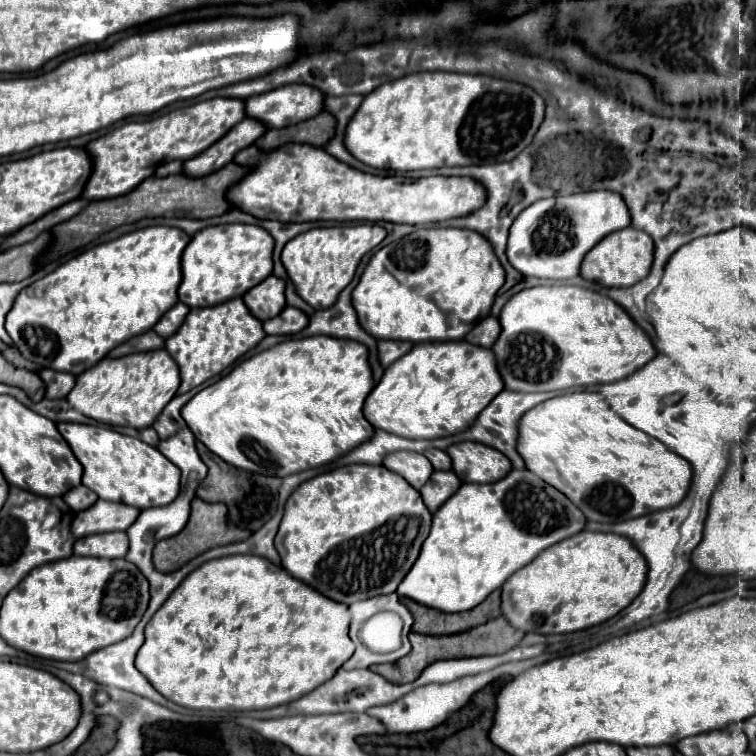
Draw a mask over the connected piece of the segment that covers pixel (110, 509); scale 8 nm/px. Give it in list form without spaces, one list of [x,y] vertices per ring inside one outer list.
[[[97,501],[87,511],[75,513],[71,523],[71,533],[75,539],[93,535],[93,533],[107,533],[107,531],[125,531],[139,515],[139,509],[113,503],[113,501]]]

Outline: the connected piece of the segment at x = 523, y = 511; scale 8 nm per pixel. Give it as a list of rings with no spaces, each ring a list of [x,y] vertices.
[[[513,469],[501,481],[487,485],[463,483],[459,491],[455,491],[455,495],[451,495],[451,499],[447,499],[447,503],[443,503],[439,511],[435,511],[431,533],[421,547],[421,555],[399,585],[397,593],[445,613],[469,611],[479,605],[489,593],[499,589],[505,579],[511,577],[517,569],[533,561],[543,549],[583,531],[583,527],[583,513],[561,491],[547,485],[527,469]]]

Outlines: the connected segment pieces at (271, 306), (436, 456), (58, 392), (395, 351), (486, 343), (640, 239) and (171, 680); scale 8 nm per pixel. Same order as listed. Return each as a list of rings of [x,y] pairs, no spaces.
[[[271,275],[263,283],[255,285],[251,291],[247,291],[243,295],[243,301],[259,321],[265,321],[265,319],[279,315],[279,311],[283,311],[283,307],[285,307],[283,291],[285,291],[285,281]]]
[[[427,449],[423,455],[427,455],[427,459],[433,465],[433,469],[441,469],[441,471],[451,469],[451,459],[449,459],[449,455],[445,451],[441,451],[441,449]]]
[[[43,369],[39,371],[39,377],[47,385],[47,395],[45,395],[47,399],[65,399],[67,393],[71,393],[71,389],[75,387],[75,375],[71,373]]]
[[[377,341],[377,349],[379,349],[379,363],[381,367],[389,367],[393,361],[397,361],[399,357],[403,357],[405,353],[409,353],[413,347],[413,343],[409,341]]]
[[[487,317],[487,319],[479,321],[479,323],[473,327],[473,331],[467,333],[465,339],[467,339],[469,343],[475,343],[475,345],[479,345],[479,347],[487,347],[487,349],[489,349],[489,347],[495,343],[495,339],[499,337],[499,331],[501,331],[499,319]]]
[[[625,227],[601,239],[601,243],[595,245],[585,255],[581,263],[581,277],[587,281],[597,281],[603,287],[631,287],[637,281],[641,281],[643,275],[649,273],[651,263],[653,263],[653,239],[643,231]]]
[[[229,555],[229,557],[219,557],[203,563],[197,567],[183,583],[171,593],[171,599],[163,603],[163,607],[151,617],[151,621],[145,627],[145,643],[137,651],[135,657],[135,667],[143,677],[169,701],[189,707],[189,709],[211,709],[211,711],[251,711],[251,709],[269,709],[277,705],[285,705],[289,701],[295,701],[315,687],[323,685],[329,681],[335,671],[353,655],[355,643],[349,639],[349,621],[351,615],[347,611],[347,605],[335,603],[323,595],[319,595],[315,589],[311,589],[305,583],[299,583],[295,577],[291,577],[285,569],[275,567],[269,559],[257,557],[257,555]]]

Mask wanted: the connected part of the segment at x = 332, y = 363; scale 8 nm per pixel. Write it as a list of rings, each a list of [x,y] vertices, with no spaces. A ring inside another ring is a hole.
[[[317,335],[309,339],[283,341],[241,361],[223,379],[199,391],[181,409],[181,415],[191,433],[225,463],[259,475],[287,477],[325,465],[349,453],[373,435],[371,423],[363,417],[363,403],[371,389],[373,377],[367,363],[367,347],[349,339]]]

